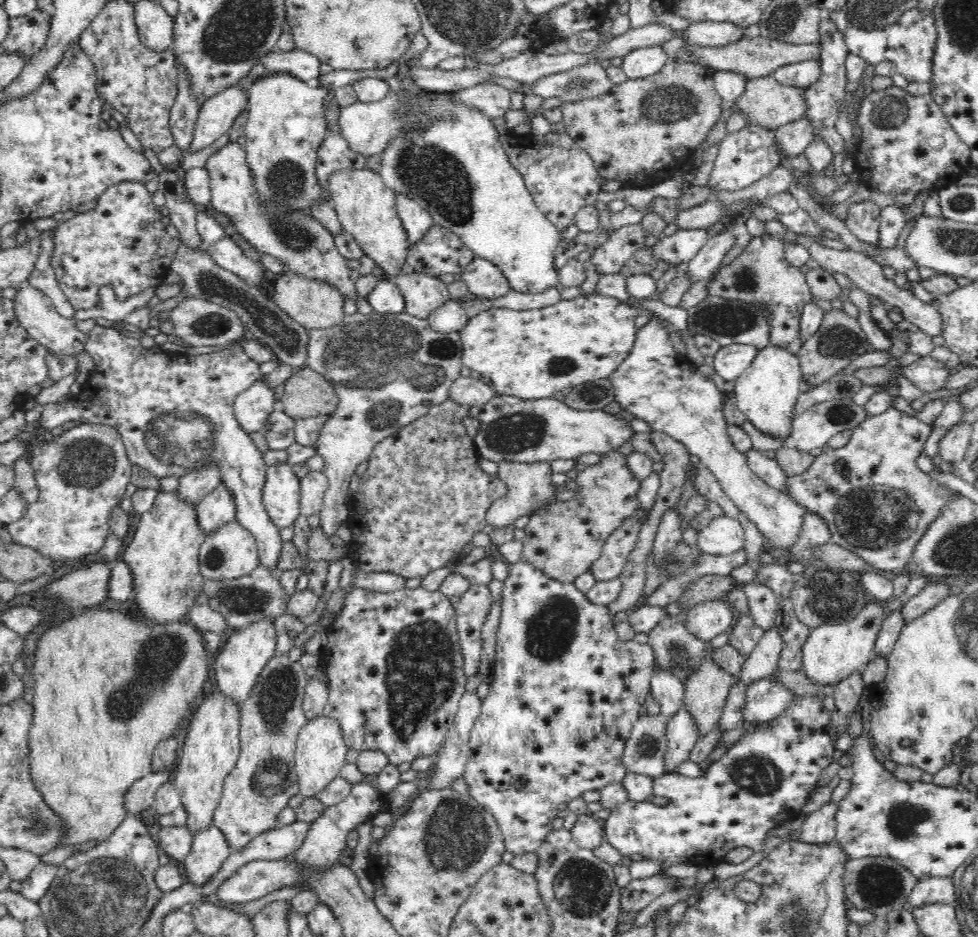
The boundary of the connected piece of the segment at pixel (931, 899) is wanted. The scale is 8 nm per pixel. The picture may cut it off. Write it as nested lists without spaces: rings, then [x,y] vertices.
[[[952,877],[919,879],[908,902],[914,908],[930,904],[953,904],[957,901],[958,890]]]

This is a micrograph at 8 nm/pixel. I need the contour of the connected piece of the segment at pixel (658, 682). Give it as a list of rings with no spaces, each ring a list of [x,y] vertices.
[[[656,663],[650,684],[650,692],[660,704],[660,712],[667,719],[672,718],[683,706],[684,683],[670,671],[659,668]]]

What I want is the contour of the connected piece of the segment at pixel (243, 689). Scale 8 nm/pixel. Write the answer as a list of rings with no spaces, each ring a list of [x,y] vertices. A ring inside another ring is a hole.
[[[258,620],[254,624],[248,624],[246,628],[236,629],[233,635],[229,636],[227,642],[220,647],[218,656],[214,658],[213,667],[217,686],[227,698],[242,704],[248,700],[256,678],[260,676],[264,666],[274,656],[276,648],[276,629],[274,620]]]

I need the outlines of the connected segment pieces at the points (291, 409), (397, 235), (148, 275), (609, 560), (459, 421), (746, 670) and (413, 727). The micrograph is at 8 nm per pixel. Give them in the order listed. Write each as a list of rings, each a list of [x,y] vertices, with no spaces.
[[[306,365],[286,380],[278,407],[286,412],[290,419],[300,420],[330,416],[338,404],[338,395],[332,383]]]
[[[368,167],[362,170],[340,170],[334,172],[328,184],[328,191],[332,197],[332,207],[346,232],[358,241],[366,256],[369,256],[378,266],[378,272],[388,274],[388,281],[395,283],[401,276],[402,264],[406,262],[408,254],[408,235],[398,217],[396,210],[395,190],[388,188],[379,172]]]
[[[124,181],[108,186],[97,199],[94,210],[78,214],[75,218],[59,222],[54,233],[52,267],[54,267],[62,293],[71,303],[74,311],[89,310],[101,306],[99,291],[111,287],[116,299],[125,302],[150,288],[164,287],[165,276],[171,271],[174,253],[180,246],[179,237],[170,237],[162,225],[162,214],[154,204],[152,194],[142,182]]]
[[[633,516],[625,518],[622,524],[606,539],[599,560],[596,560],[590,567],[597,582],[614,580],[622,574],[629,555],[634,550],[641,525],[640,521]]]
[[[448,397],[441,405],[434,406],[429,414],[387,436],[374,447],[346,520],[352,531],[348,556],[356,568],[368,573],[390,572],[406,579],[421,578],[458,560],[476,532],[487,533],[497,545],[514,538],[514,525],[496,528],[486,523],[486,512],[504,498],[508,490],[498,475],[489,475],[478,465],[480,456],[463,424],[470,410],[470,406],[461,406]]]
[[[774,626],[765,631],[750,656],[745,660],[741,672],[738,674],[740,681],[747,687],[762,678],[770,677],[778,671],[778,660],[783,647],[783,640],[779,629]]]
[[[421,586],[413,589],[404,587],[394,592],[378,592],[354,587],[346,595],[339,617],[332,625],[324,629],[327,632],[328,640],[320,654],[320,662],[326,665],[329,700],[324,707],[323,715],[339,722],[347,749],[352,749],[359,754],[366,750],[380,750],[388,757],[389,764],[396,767],[405,762],[412,763],[418,756],[437,755],[457,715],[460,699],[467,691],[464,689],[467,676],[463,669],[463,654],[459,646],[455,605],[450,602],[448,597],[439,590],[430,592]]]

